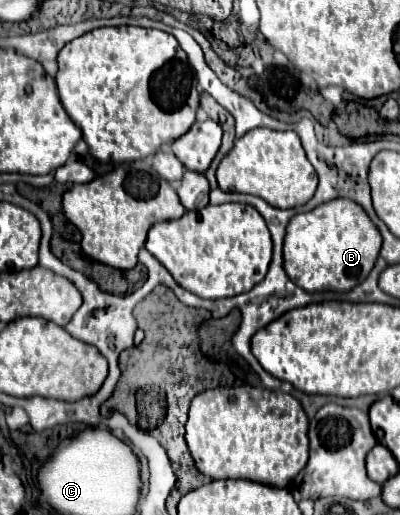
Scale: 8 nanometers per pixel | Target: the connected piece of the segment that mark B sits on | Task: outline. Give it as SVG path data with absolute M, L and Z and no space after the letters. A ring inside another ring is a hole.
M333 198L291 218L283 246L283 266L287 276L307 292L349 292L369 276L379 250L381 234L371 218L367 218L367 212L349 198Z

